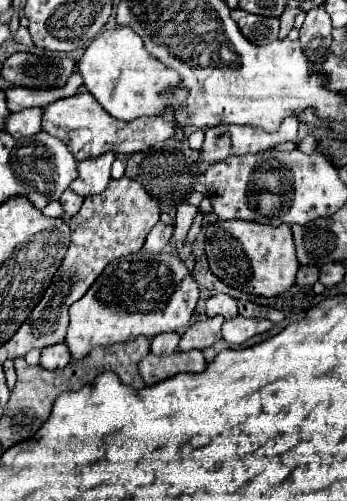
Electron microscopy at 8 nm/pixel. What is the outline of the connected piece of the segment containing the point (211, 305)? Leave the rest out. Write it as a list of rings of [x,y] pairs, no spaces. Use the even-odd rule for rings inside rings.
[[[215,294],[207,300],[207,316],[223,316],[225,320],[231,320],[237,316],[237,300],[227,294]]]

